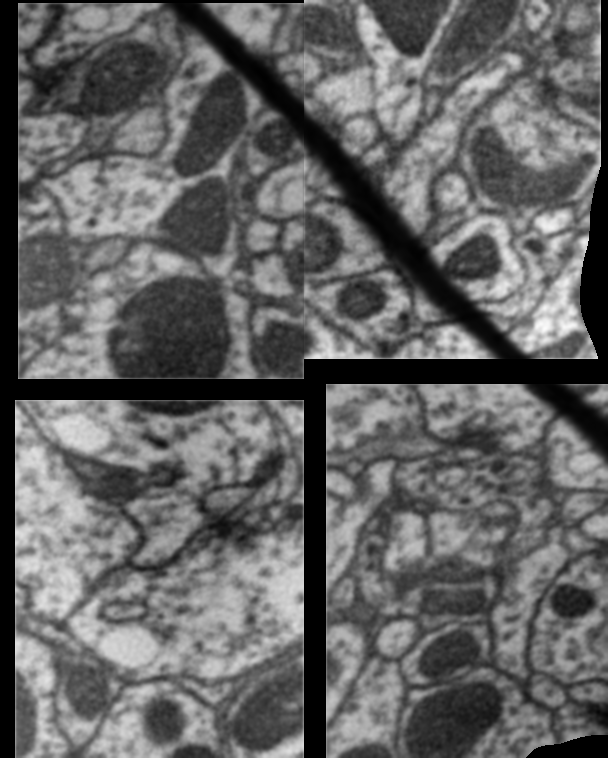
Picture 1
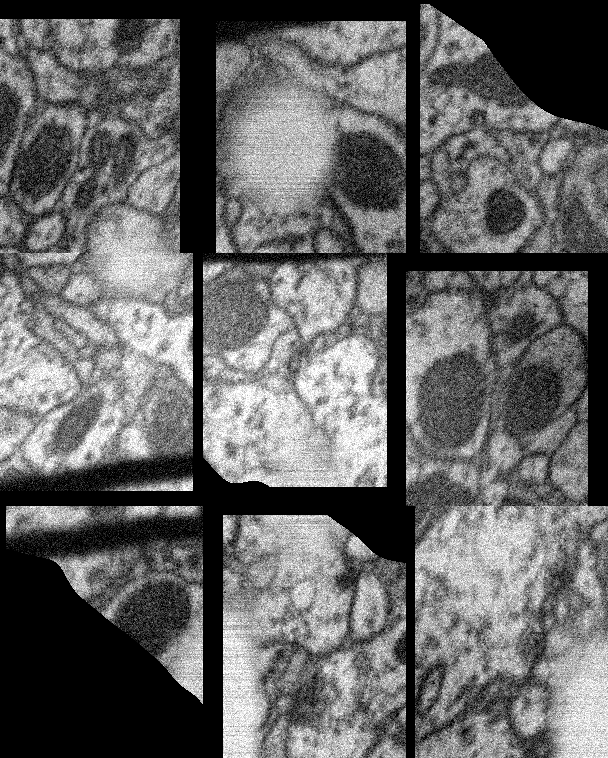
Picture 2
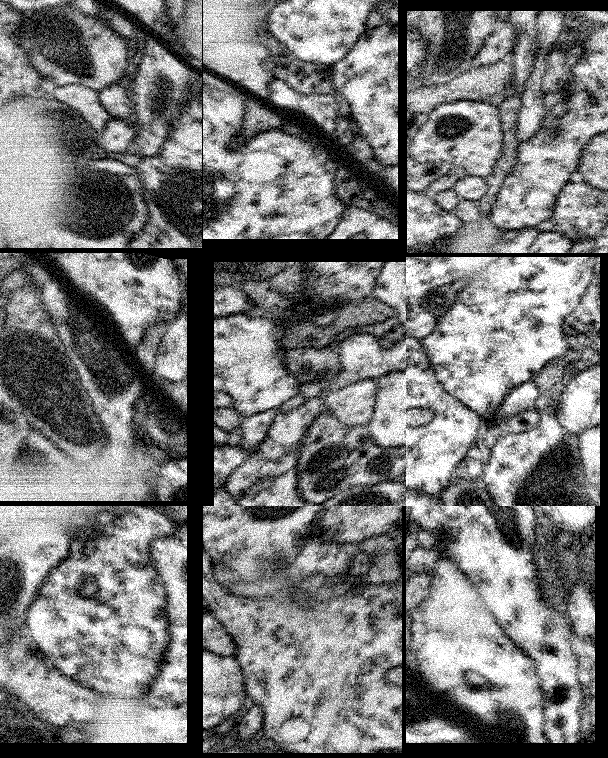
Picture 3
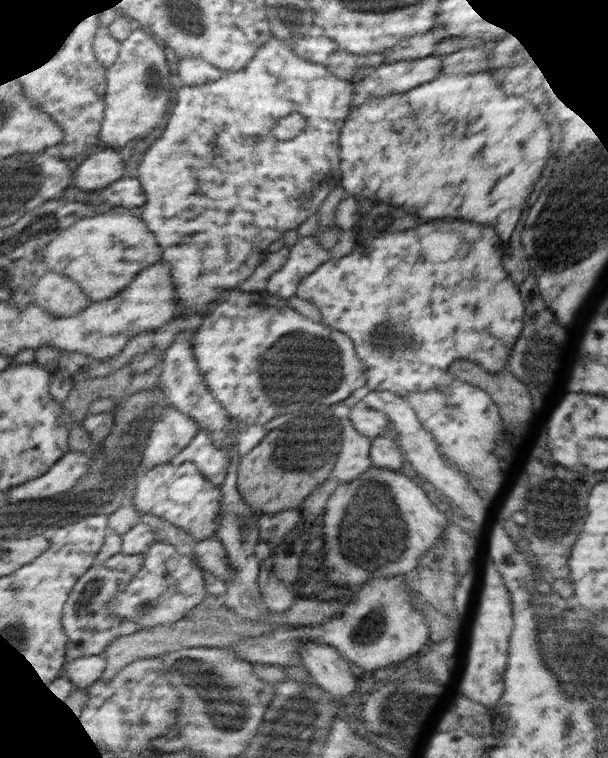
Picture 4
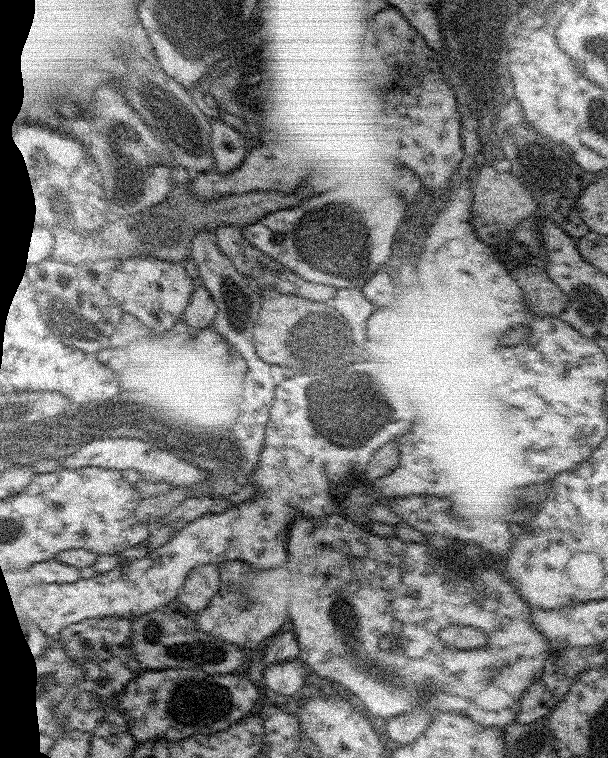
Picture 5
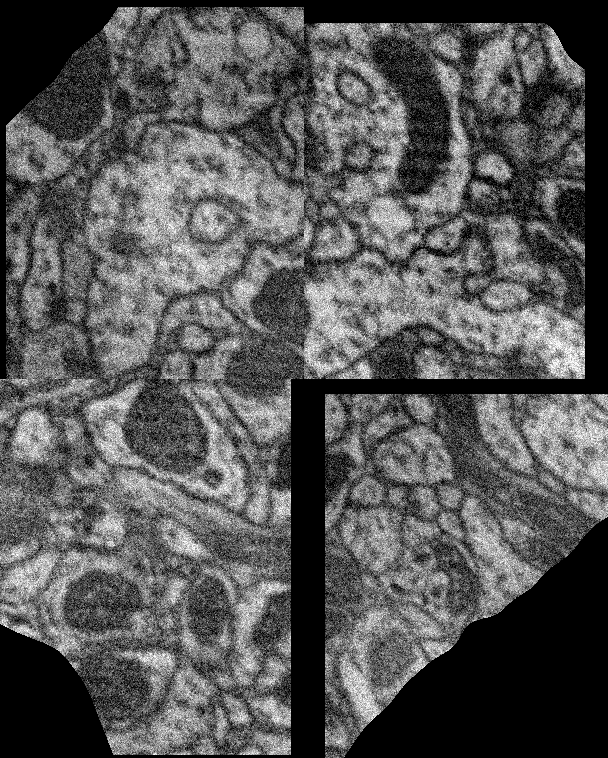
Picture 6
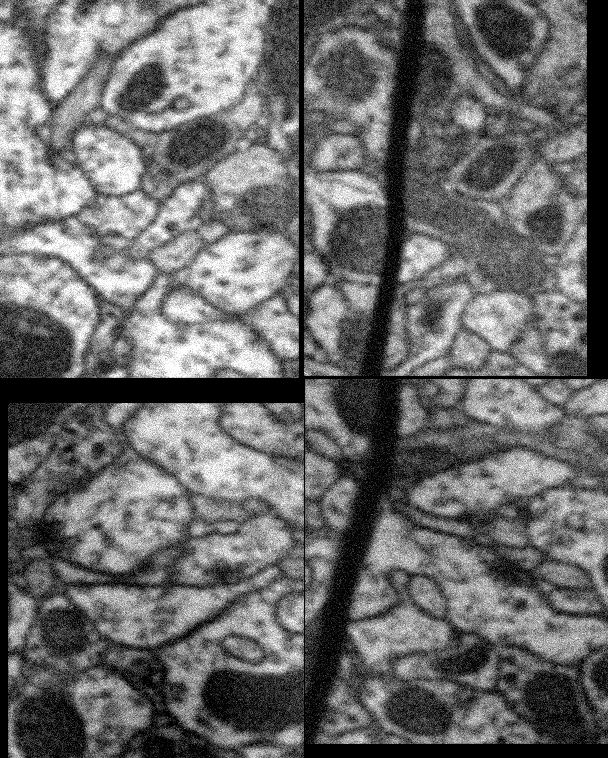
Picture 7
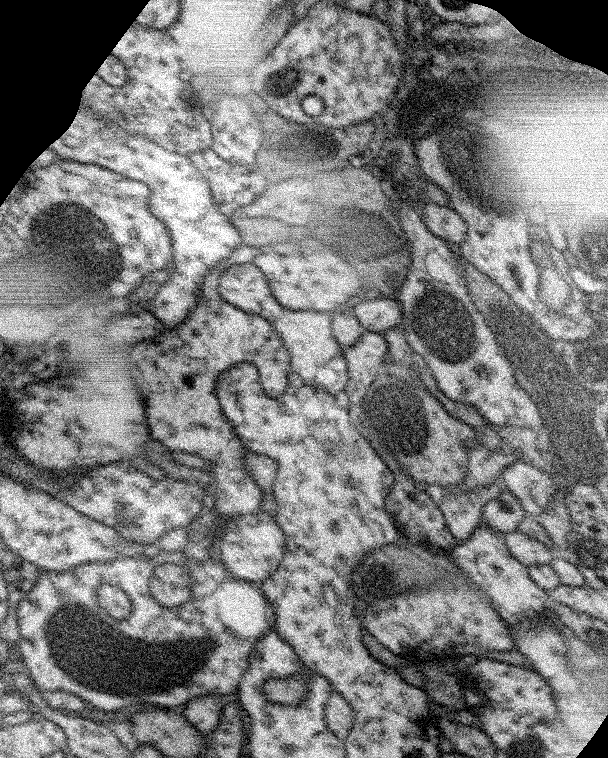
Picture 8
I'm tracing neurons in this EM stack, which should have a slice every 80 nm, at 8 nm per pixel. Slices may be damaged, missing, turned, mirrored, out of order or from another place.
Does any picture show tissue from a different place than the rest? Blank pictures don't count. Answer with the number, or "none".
none

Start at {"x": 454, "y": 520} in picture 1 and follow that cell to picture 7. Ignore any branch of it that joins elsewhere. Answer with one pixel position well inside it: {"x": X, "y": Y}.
{"x": 423, "y": 592}

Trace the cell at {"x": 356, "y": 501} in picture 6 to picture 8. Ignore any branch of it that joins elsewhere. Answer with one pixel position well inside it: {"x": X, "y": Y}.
{"x": 503, "y": 514}

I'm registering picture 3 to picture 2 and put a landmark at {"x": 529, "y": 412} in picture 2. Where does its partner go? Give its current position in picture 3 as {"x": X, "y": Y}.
{"x": 69, "y": 129}

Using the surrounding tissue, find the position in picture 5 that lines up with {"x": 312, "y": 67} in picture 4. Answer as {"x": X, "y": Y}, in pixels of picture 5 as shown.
{"x": 534, "y": 680}

